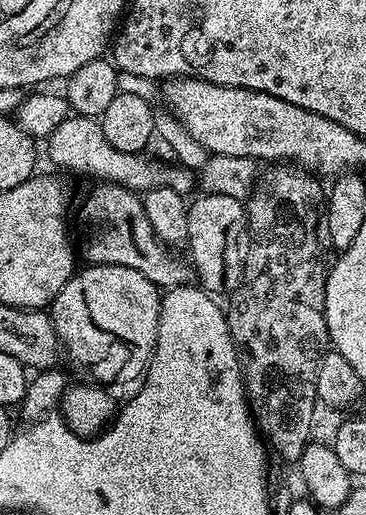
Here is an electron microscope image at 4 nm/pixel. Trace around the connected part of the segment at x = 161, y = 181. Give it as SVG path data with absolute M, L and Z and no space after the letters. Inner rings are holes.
M68 115L46 137L47 156L59 168L68 168L71 172L84 172L87 176L96 176L99 182L109 181L120 184L131 192L142 194L154 188L172 188L184 194L196 187L197 176L190 168L176 166L174 163L163 165L159 160L146 160L146 155L137 152L117 150L117 146L109 146L109 138L105 138L103 125L96 117Z

